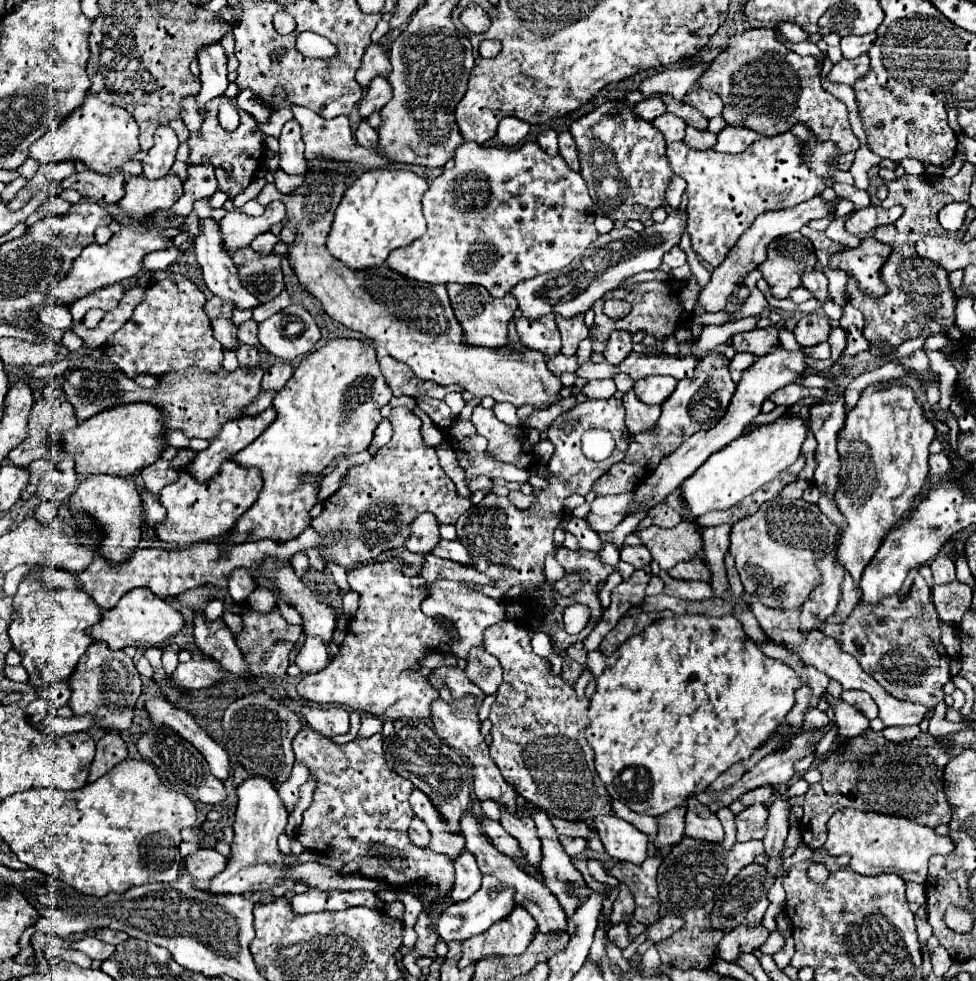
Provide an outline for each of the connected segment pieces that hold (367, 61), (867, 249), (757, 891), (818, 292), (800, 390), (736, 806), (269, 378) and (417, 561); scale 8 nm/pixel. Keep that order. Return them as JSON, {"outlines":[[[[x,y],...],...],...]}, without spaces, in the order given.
{"outlines":[[[[371,45],[367,47],[365,55],[363,55],[363,63],[357,71],[357,81],[361,87],[369,87],[369,83],[375,77],[389,77],[391,71],[391,63],[389,63],[389,55],[383,49],[383,45]]],[[[865,237],[859,247],[839,251],[831,257],[831,269],[841,269],[857,281],[861,293],[869,297],[883,297],[887,287],[881,281],[879,273],[887,257],[891,255],[891,247],[879,243],[873,237]]],[[[751,863],[749,867],[743,867],[733,883],[731,883],[731,889],[727,893],[725,899],[717,901],[717,905],[713,907],[711,911],[711,929],[721,929],[721,931],[733,931],[735,927],[739,925],[747,925],[747,927],[759,927],[761,921],[763,921],[763,915],[767,911],[767,891],[771,889],[771,879],[767,877],[765,873],[765,867],[757,865],[757,863]]],[[[807,271],[807,273],[803,273],[803,287],[823,305],[823,303],[827,303],[827,301],[831,301],[831,297],[829,297],[829,287],[827,287],[827,279],[825,279],[825,275],[823,273],[819,273],[819,271]]],[[[789,383],[785,387],[781,387],[781,391],[775,391],[769,399],[775,403],[775,405],[795,405],[799,399],[803,397],[816,397],[820,400],[831,402],[831,399],[827,396],[824,389],[819,388],[807,388],[799,383]]],[[[759,787],[759,789],[755,789],[755,791],[749,791],[749,793],[741,795],[737,801],[733,801],[733,803],[729,805],[729,809],[731,809],[735,815],[739,815],[745,807],[749,807],[749,805],[753,805],[753,803],[767,803],[767,801],[771,799],[771,795],[773,795],[773,787]]],[[[275,363],[271,369],[265,371],[263,381],[261,381],[261,389],[263,391],[281,391],[287,383],[287,379],[293,375],[293,369],[287,363]]],[[[403,551],[403,553],[399,555],[399,559],[403,561],[403,573],[409,573],[409,575],[419,575],[419,571],[421,571],[421,563],[425,561],[423,555],[409,553],[409,551]]]]}

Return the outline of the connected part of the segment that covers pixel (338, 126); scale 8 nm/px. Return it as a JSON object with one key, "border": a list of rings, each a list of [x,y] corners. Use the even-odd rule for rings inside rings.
{"border":[[[293,105],[291,107],[295,119],[299,121],[301,125],[301,133],[303,133],[303,143],[307,147],[305,151],[305,157],[307,161],[323,155],[323,157],[329,157],[333,161],[347,161],[347,163],[359,163],[361,167],[367,167],[367,169],[381,169],[381,167],[387,167],[391,165],[393,161],[391,159],[385,159],[385,155],[377,155],[377,151],[373,149],[365,149],[361,147],[359,143],[353,141],[353,133],[351,133],[351,127],[349,127],[349,119],[345,115],[339,115],[335,119],[323,119],[319,117],[317,113],[313,111],[307,111],[307,107],[297,107]]]}

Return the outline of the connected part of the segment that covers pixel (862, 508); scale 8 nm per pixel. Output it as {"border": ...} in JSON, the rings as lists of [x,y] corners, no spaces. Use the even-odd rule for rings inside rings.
{"border":[[[869,385],[861,393],[861,399],[855,405],[855,409],[847,415],[845,427],[841,429],[837,441],[837,451],[841,457],[841,487],[835,495],[837,507],[847,519],[847,527],[841,531],[835,559],[849,571],[853,581],[859,583],[863,569],[877,553],[887,531],[891,531],[895,523],[903,519],[905,511],[913,507],[913,499],[921,491],[929,473],[927,457],[933,439],[935,427],[923,417],[923,407],[915,401],[915,395],[909,387],[889,387],[883,391],[875,391],[875,387]]]}

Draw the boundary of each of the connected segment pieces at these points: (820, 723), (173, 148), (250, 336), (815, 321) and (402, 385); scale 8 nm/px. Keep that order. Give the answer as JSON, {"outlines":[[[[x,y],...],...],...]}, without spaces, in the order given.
{"outlines":[[[[813,709],[813,711],[807,713],[807,717],[805,717],[805,729],[807,731],[811,731],[811,729],[823,729],[825,725],[829,725],[829,719],[827,719],[827,715],[823,711]]],[[[159,127],[155,133],[155,145],[149,149],[147,157],[143,159],[143,175],[147,179],[161,179],[169,173],[171,165],[175,163],[179,141],[171,127]]],[[[253,319],[247,321],[247,323],[243,323],[243,325],[239,327],[239,341],[245,343],[245,345],[251,345],[251,347],[261,349],[261,343],[259,343],[259,339],[257,339],[257,323],[255,323]]],[[[809,313],[809,315],[801,317],[801,321],[793,333],[795,333],[795,339],[801,347],[813,347],[813,345],[827,341],[827,337],[831,333],[831,325],[829,325],[827,317],[817,315],[817,313]]],[[[385,355],[379,359],[379,365],[381,365],[381,373],[385,377],[385,381],[389,383],[391,391],[395,397],[401,397],[401,395],[409,395],[409,397],[419,397],[419,395],[429,395],[431,389],[435,393],[437,399],[443,399],[445,397],[445,387],[439,387],[439,385],[431,385],[427,381],[421,381],[417,379],[417,375],[405,367],[405,363]]]]}

